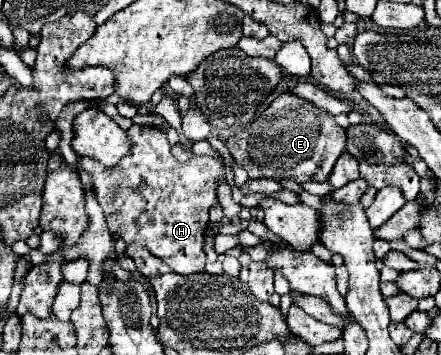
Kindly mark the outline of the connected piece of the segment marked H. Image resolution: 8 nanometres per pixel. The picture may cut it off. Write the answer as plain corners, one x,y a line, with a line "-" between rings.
133,124
127,134
137,138
117,168
103,168
103,164
83,156
77,160
93,178
93,190
105,212
111,236
123,240
125,246
145,246
173,272
205,272
207,254
203,250
203,234
209,224
209,208
217,202
217,186
225,180
223,162
215,156
193,156
187,162
179,162
171,154
165,132
151,126

